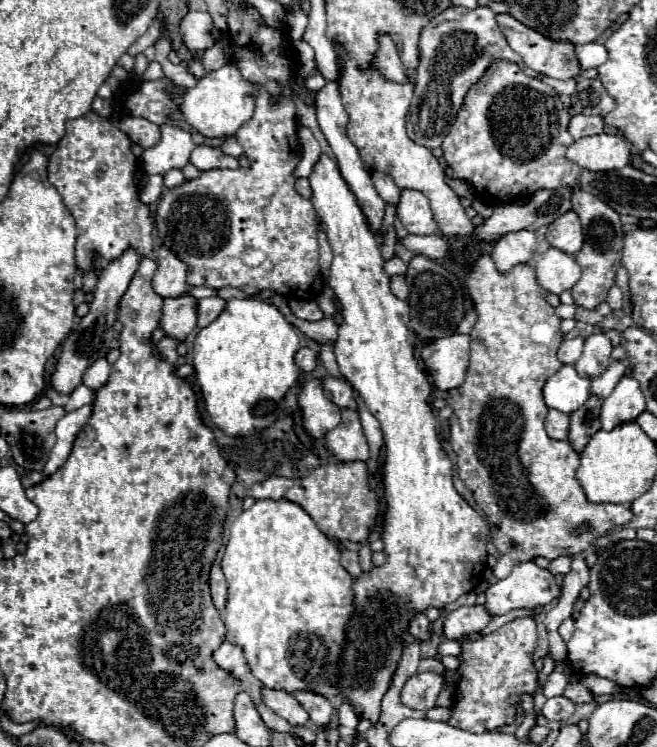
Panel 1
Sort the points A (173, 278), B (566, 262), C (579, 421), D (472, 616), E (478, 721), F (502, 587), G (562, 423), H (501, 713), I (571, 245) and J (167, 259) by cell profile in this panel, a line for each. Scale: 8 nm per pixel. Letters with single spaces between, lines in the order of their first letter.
A J
B
C
D
E H
F
G
I

